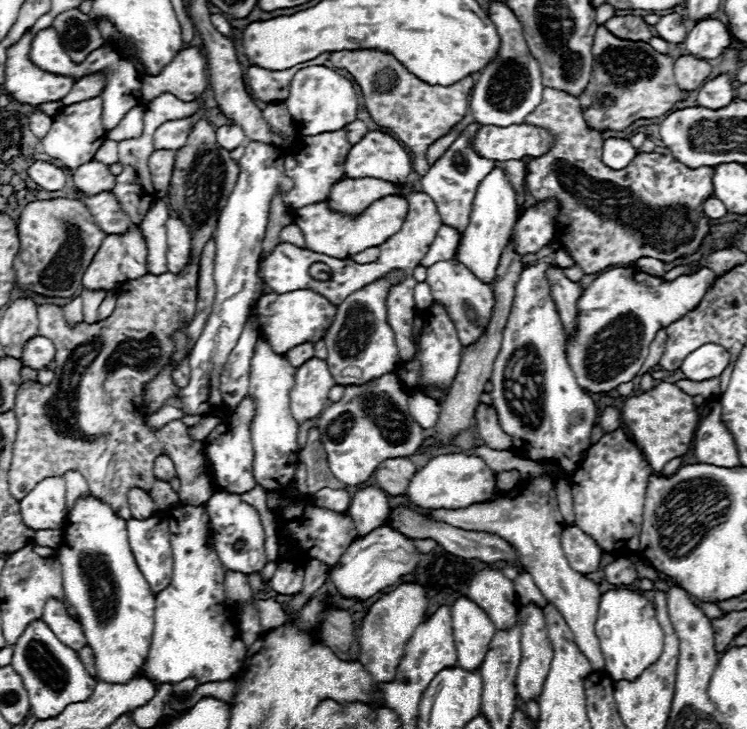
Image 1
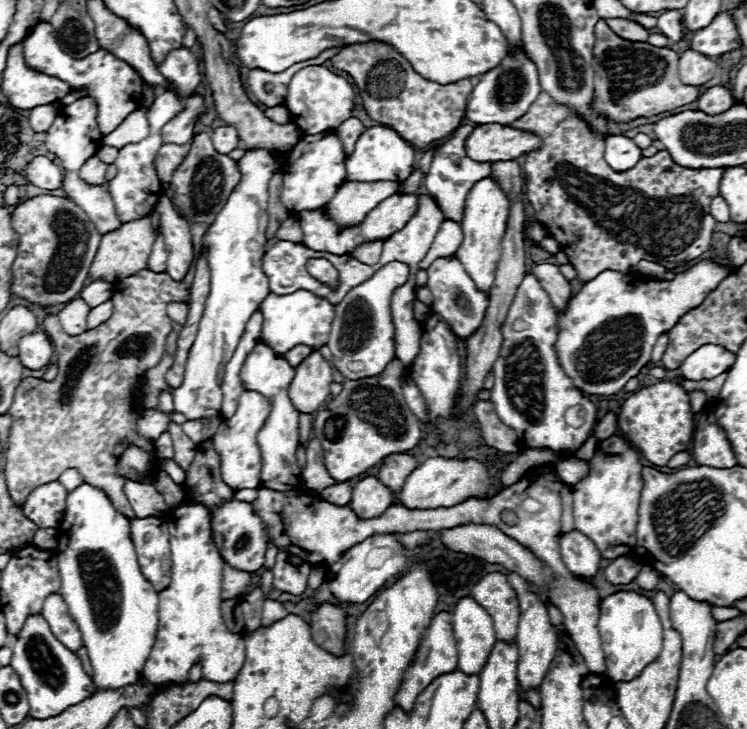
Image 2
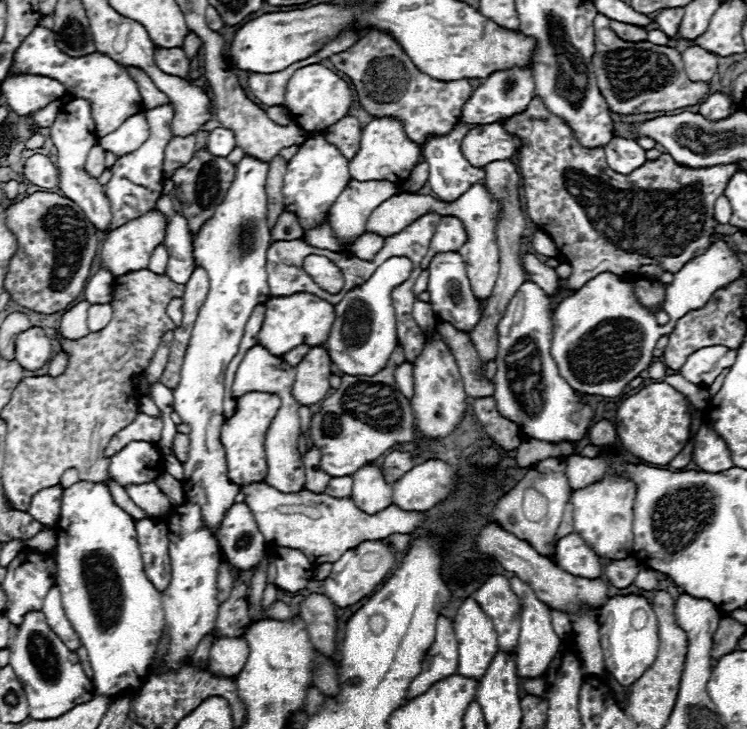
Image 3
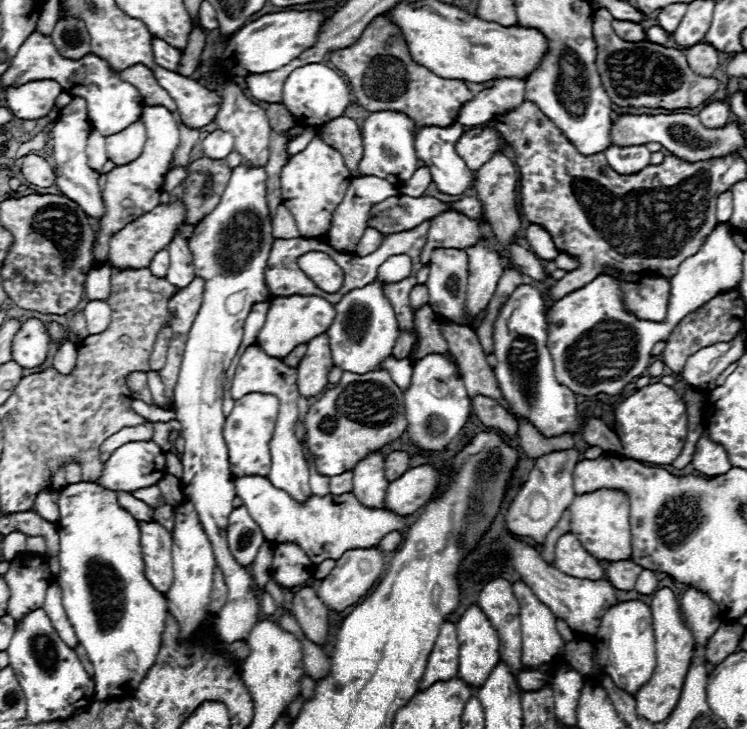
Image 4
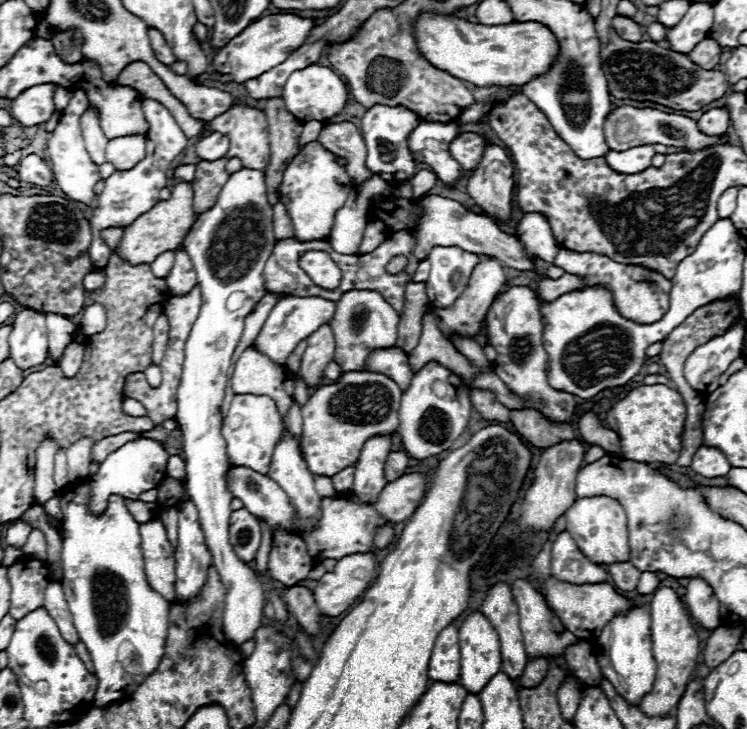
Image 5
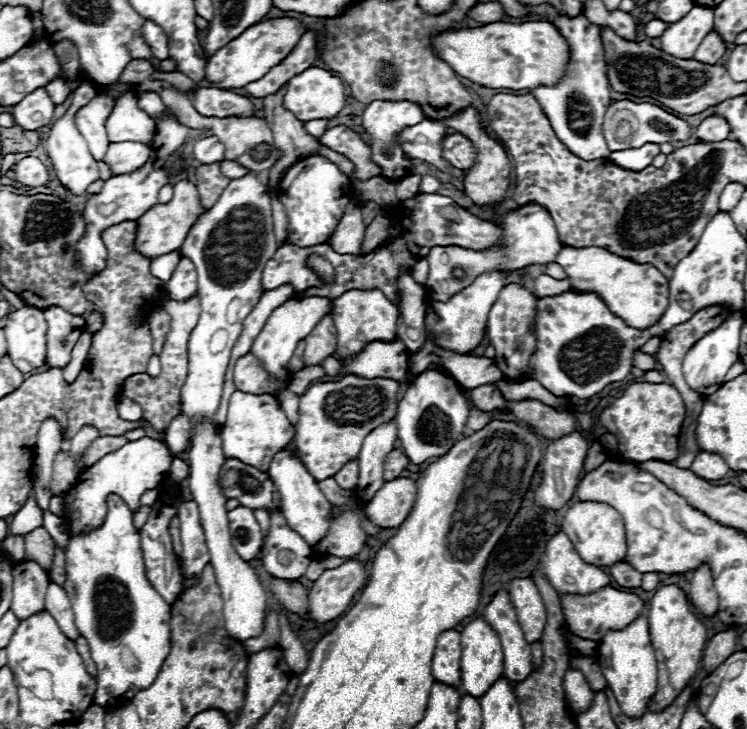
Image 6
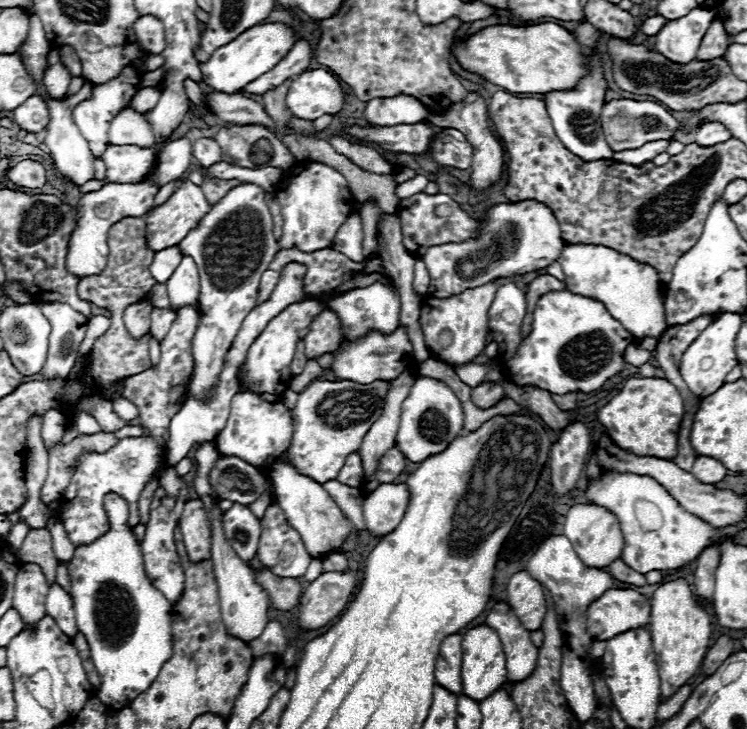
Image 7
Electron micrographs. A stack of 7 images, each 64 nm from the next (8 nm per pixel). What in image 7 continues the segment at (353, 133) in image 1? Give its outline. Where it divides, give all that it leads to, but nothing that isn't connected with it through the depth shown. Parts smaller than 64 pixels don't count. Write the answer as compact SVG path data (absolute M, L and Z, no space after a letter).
M334 136L330 140L330 144L334 146L336 152L344 154L346 158L350 158L354 164L358 164L360 168L368 170L368 172L374 172L374 174L392 174L394 168L392 164L388 164L374 148L368 148L368 146L362 146L362 144L354 144L350 138L346 136Z

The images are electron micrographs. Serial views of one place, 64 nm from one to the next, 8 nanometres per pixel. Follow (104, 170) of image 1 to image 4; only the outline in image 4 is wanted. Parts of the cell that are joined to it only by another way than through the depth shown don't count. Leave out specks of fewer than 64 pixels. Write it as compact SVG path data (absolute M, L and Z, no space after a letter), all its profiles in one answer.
M90 126L90 134L88 134L88 146L86 146L86 154L90 160L90 166L98 172L102 172L106 158L106 138L94 128Z

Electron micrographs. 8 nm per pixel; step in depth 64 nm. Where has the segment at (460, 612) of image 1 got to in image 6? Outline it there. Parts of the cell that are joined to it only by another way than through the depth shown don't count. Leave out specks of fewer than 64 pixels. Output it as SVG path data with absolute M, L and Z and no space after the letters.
M478 618L478 620L472 620L460 632L460 646L462 646L462 660L460 660L462 682L460 682L460 688L464 694L480 698L504 674L504 652L502 652L498 634L494 632L494 628L490 628L490 624L486 624L486 620Z

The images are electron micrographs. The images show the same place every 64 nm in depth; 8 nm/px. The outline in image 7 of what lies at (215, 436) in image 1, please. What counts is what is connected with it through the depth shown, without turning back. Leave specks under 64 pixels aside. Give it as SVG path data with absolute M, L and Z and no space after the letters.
M238 392L232 400L230 408L230 420L226 422L226 428L216 436L216 448L224 456L238 456L240 460L260 468L268 470L270 464L280 458L292 440L294 424L290 410L284 406L280 396L270 396L270 394L246 394Z

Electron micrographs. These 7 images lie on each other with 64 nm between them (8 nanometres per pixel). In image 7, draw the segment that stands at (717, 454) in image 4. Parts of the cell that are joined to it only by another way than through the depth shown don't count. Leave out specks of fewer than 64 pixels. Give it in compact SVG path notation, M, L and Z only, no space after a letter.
M698 456L698 460L694 462L694 468L692 468L692 474L702 484L716 484L728 474L728 468L714 458Z

